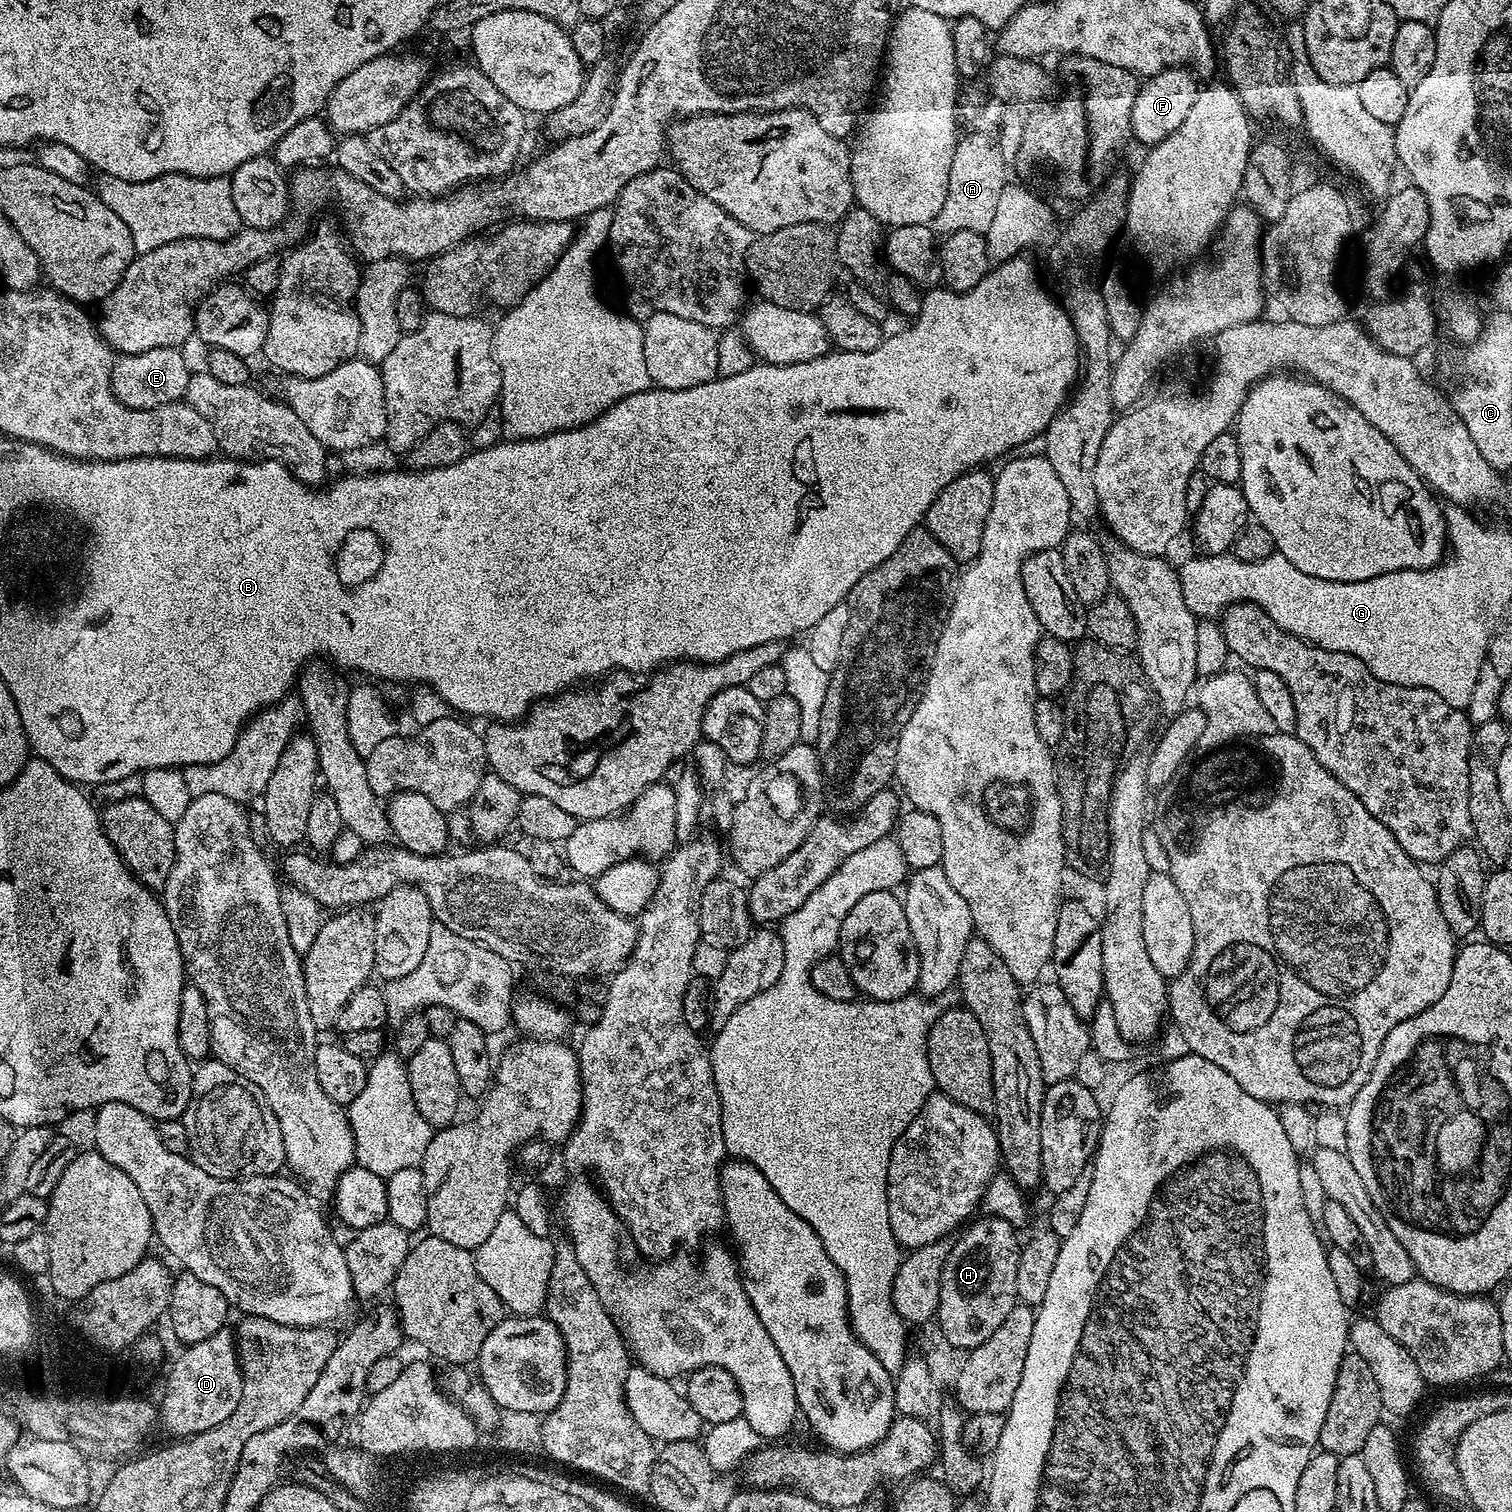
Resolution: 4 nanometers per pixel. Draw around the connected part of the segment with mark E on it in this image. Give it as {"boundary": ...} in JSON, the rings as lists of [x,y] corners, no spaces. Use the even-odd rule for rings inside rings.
{"boundary":[[[159,348],[142,350],[142,354],[117,355],[112,366],[112,389],[118,402],[134,410],[150,410],[183,401],[192,372],[182,353],[180,348]]]}

